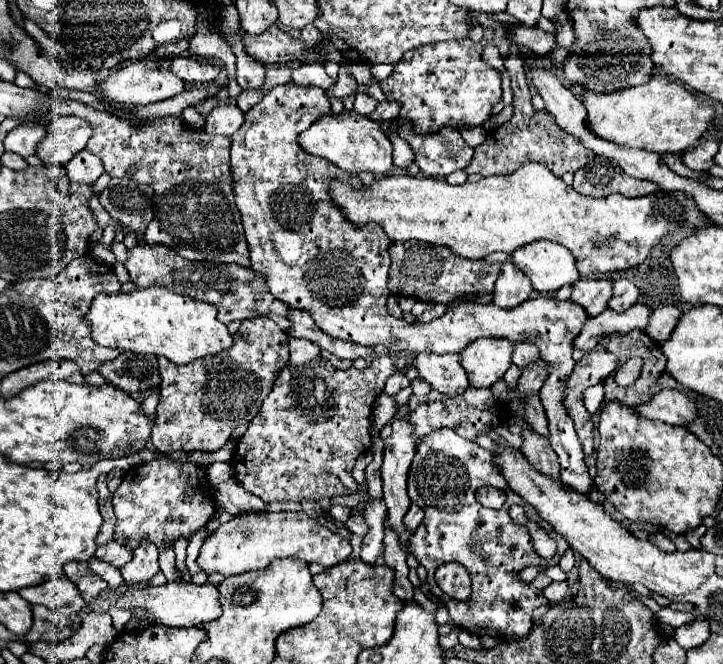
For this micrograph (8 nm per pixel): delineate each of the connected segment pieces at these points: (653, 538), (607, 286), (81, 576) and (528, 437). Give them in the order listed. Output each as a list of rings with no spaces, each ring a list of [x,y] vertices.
[[[656,532],[656,534],[650,534],[648,536],[648,540],[654,544],[654,546],[658,546],[662,552],[668,552],[668,554],[672,554],[672,552],[676,552],[676,548],[674,548],[674,544],[662,534],[662,532]]]
[[[580,278],[572,286],[572,296],[570,300],[584,306],[588,316],[598,316],[608,308],[608,300],[612,296],[612,280],[588,280]]]
[[[68,562],[64,566],[66,576],[80,588],[82,598],[86,602],[92,602],[108,584],[104,584],[104,580],[100,576],[96,576],[86,562]]]
[[[524,432],[524,446],[522,446],[522,454],[526,456],[526,460],[540,470],[540,474],[560,480],[560,466],[556,460],[556,452],[550,448],[548,440],[540,438],[538,434],[532,432]]]

